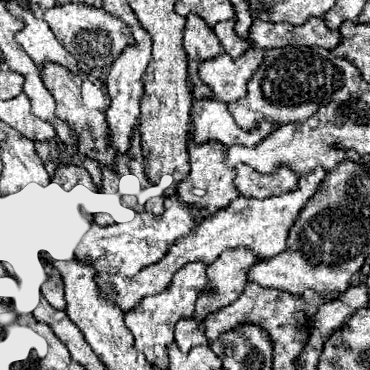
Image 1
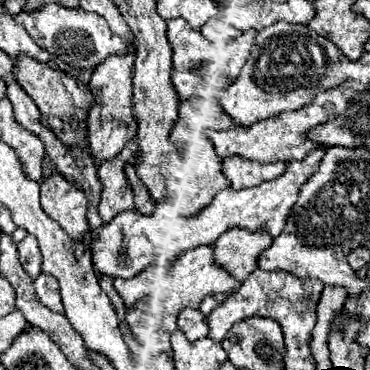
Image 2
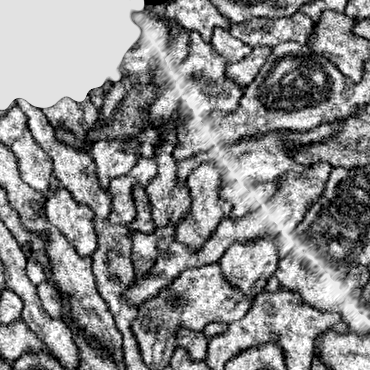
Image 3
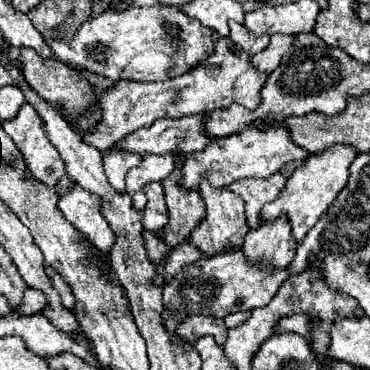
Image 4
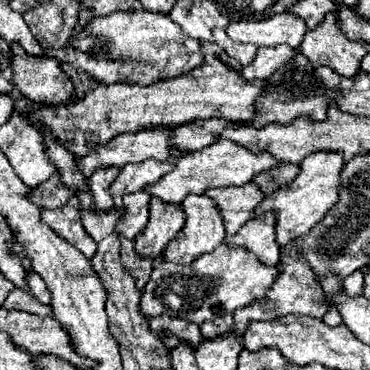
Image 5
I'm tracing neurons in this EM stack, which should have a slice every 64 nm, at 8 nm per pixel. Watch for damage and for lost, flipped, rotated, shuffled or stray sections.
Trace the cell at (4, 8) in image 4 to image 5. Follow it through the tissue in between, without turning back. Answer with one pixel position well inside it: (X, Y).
(10, 24)

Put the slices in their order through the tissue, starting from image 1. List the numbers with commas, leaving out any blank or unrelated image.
1, 2, 3, 4, 5

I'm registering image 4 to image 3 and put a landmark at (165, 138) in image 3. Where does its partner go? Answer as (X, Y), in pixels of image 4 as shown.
(177, 131)

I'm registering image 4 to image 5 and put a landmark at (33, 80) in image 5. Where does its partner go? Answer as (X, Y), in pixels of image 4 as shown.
(41, 77)

